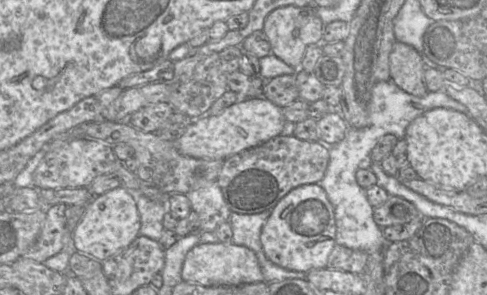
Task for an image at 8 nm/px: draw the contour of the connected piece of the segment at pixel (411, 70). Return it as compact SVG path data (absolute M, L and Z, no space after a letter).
M396 41L389 55L390 80L408 94L425 96L424 65L419 53L410 45Z

